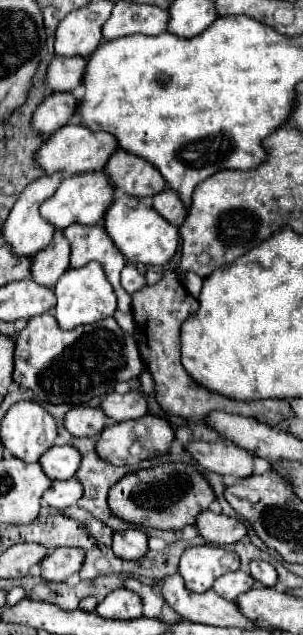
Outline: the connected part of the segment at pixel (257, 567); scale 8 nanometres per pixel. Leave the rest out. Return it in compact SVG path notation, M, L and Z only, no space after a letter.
M252 559L250 561L250 575L260 581L262 585L276 585L278 581L278 573L276 569L268 563L268 561L262 561L262 559Z

